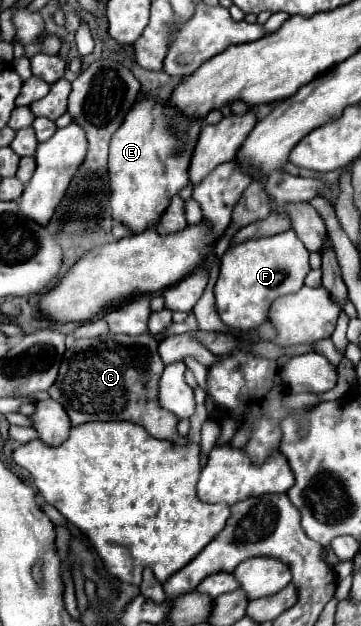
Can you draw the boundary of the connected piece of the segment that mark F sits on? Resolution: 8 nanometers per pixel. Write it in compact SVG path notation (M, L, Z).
M292 229L272 237L260 237L258 241L244 241L230 247L222 255L220 275L214 287L216 307L222 321L242 333L258 327L266 321L268 307L276 297L296 293L304 287L304 277L308 271L308 249Z

